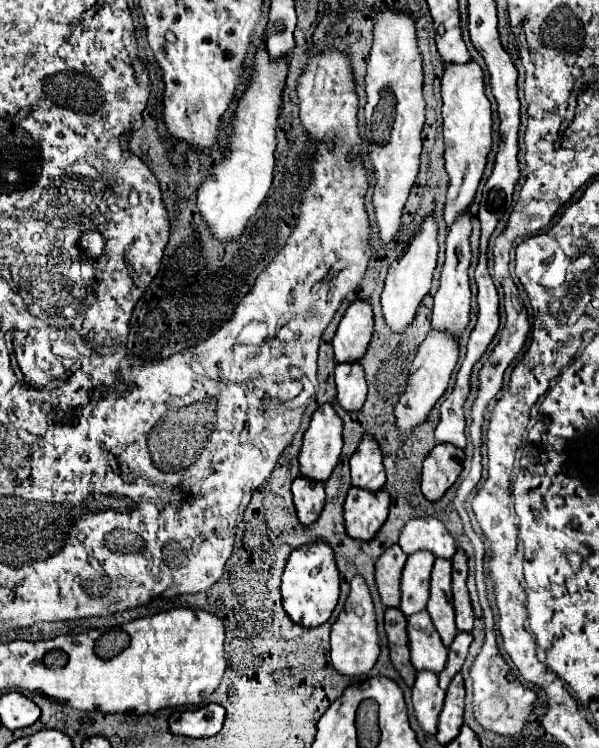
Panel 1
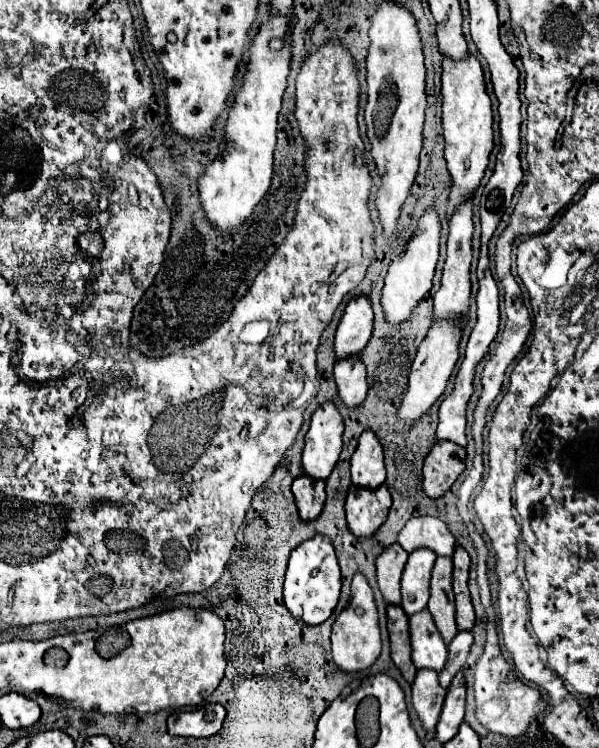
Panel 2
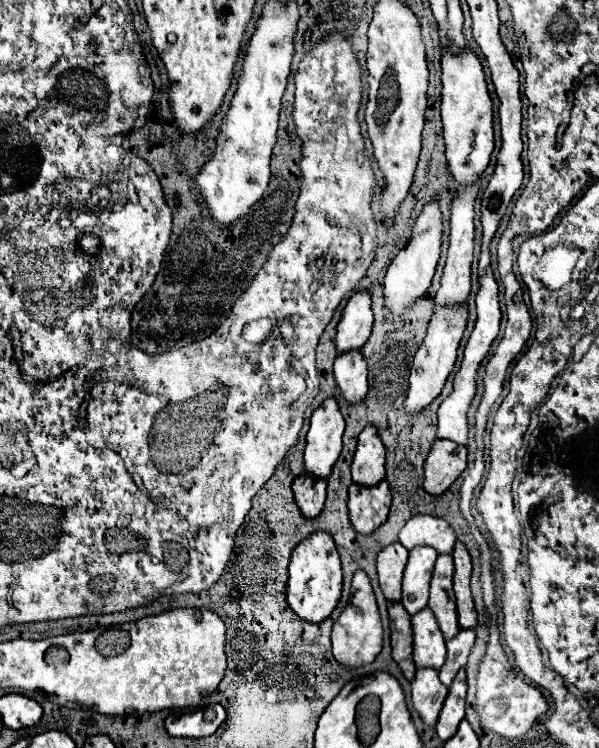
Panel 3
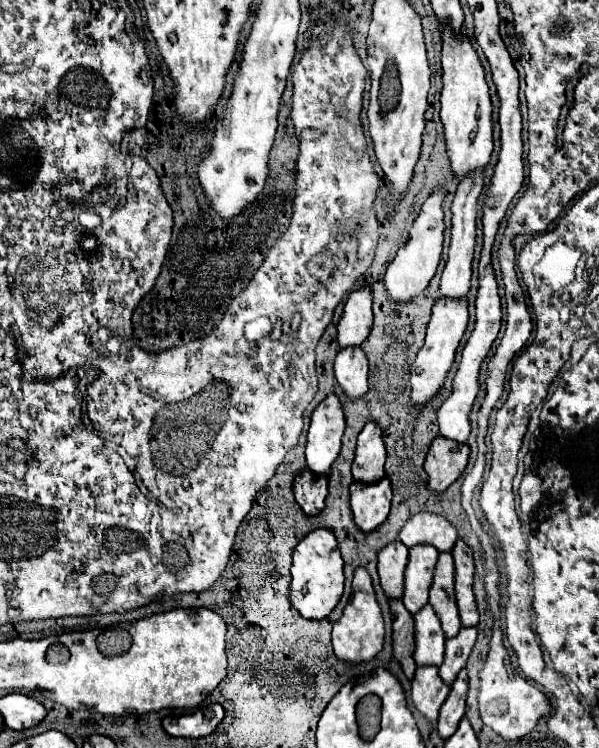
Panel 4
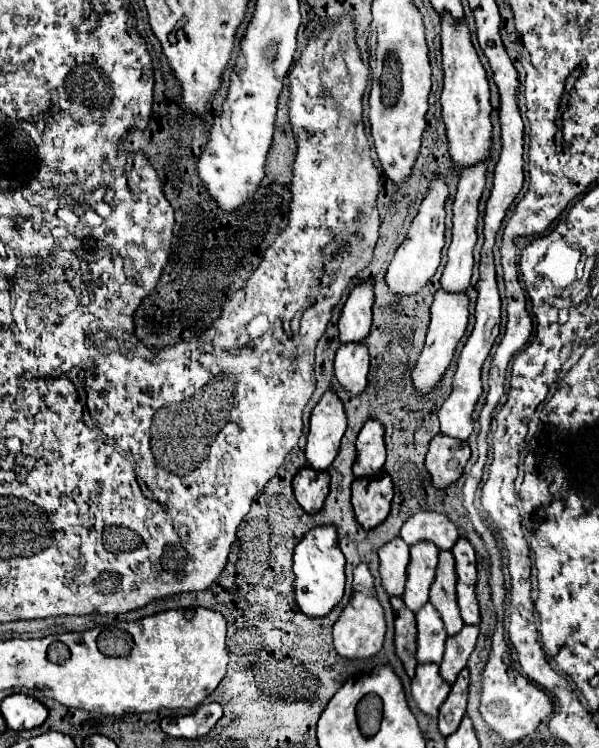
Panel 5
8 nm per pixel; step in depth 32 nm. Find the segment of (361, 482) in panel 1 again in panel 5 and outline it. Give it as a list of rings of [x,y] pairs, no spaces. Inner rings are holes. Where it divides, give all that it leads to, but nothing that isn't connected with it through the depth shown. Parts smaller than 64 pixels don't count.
[[[368,420],[356,440],[356,462],[352,466],[356,478],[376,478],[382,474],[386,460],[384,428],[378,420]]]

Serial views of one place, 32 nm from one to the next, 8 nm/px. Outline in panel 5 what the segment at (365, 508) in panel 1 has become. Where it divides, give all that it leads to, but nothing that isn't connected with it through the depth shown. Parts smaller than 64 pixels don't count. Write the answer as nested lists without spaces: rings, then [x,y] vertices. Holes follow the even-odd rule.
[[[384,472],[382,478],[360,478],[352,484],[352,506],[356,522],[364,530],[372,530],[382,524],[390,512],[392,502],[392,480]]]

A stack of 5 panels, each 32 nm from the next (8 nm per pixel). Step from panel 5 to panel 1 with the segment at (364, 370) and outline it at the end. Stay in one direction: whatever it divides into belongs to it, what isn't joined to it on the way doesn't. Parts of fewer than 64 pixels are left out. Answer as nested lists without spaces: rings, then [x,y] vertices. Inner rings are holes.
[[[340,364],[336,366],[336,386],[338,404],[346,412],[358,412],[366,400],[366,380],[360,364]]]

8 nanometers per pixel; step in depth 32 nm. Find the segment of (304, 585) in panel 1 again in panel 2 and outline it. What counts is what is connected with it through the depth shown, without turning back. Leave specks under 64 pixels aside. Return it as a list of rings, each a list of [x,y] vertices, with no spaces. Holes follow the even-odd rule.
[[[314,536],[290,554],[284,574],[284,606],[298,622],[304,622],[308,626],[322,624],[330,618],[338,604],[340,586],[340,566],[330,540],[326,536]]]

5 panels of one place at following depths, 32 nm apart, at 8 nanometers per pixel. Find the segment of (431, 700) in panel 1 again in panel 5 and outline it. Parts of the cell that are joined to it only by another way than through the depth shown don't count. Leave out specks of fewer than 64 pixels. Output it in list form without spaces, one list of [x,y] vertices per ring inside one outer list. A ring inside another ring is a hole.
[[[418,664],[416,676],[412,680],[412,698],[428,718],[438,716],[438,708],[448,694],[450,694],[450,684],[440,678],[438,666]]]

